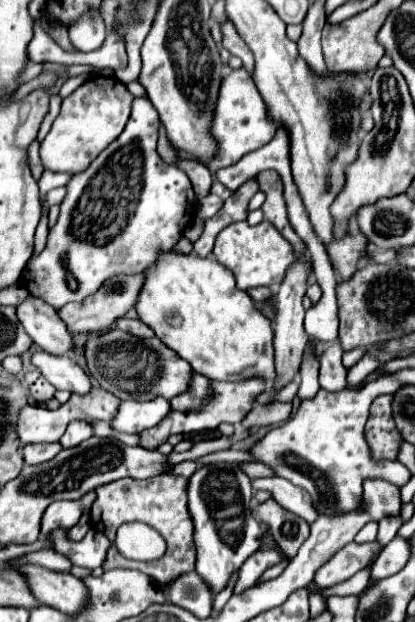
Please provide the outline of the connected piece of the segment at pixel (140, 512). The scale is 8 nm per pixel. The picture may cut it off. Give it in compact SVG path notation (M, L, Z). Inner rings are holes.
M157 475L149 479L119 479L95 489L97 499L93 503L95 521L93 527L103 531L109 541L115 539L115 531L119 525L129 521L141 521L159 531L159 535L167 541L167 551L157 561L129 561L119 555L119 551L111 545L107 551L107 561L103 561L103 571L107 569L137 569L151 579L155 579L161 587L167 587L175 577L195 571L195 541L193 541L193 521L187 511L187 485L189 479L183 475Z

